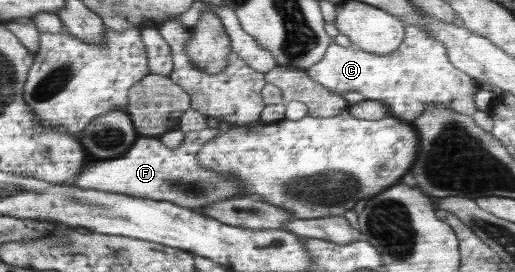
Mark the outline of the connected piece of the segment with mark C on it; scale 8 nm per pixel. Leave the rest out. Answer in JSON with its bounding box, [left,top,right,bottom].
[306,24,480,124]

